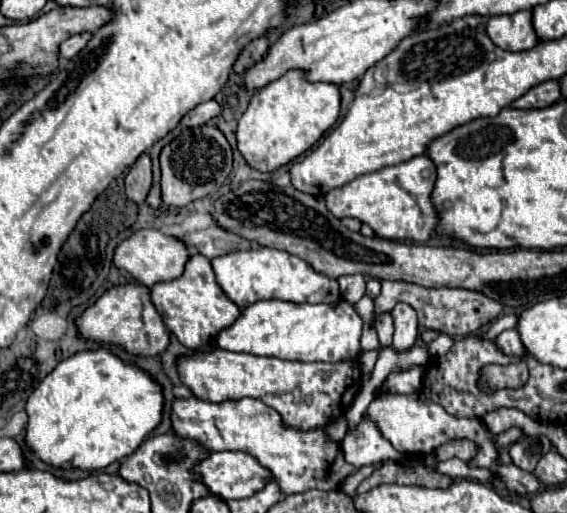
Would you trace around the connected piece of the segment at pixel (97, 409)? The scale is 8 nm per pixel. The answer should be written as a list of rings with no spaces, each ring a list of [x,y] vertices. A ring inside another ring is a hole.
[[[106,348],[84,350],[62,360],[26,402],[26,444],[38,458],[60,468],[100,470],[132,456],[162,422],[160,382]]]

